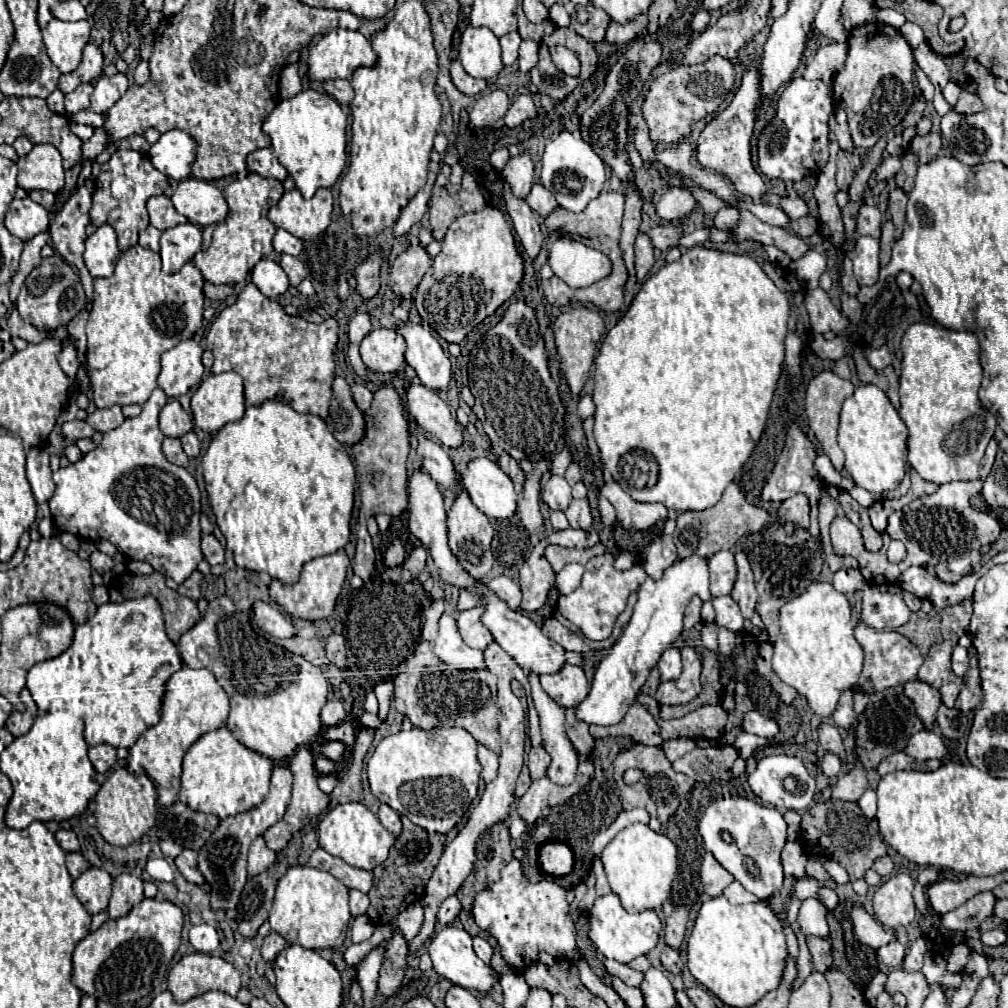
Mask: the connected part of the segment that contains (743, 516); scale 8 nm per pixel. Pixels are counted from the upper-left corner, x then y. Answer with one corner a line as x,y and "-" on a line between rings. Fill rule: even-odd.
733,481
731,485
727,485
721,501
705,511
685,511
677,517
677,529
673,533
673,541
677,545
677,553
679,559
693,555
695,551
703,557
709,557
717,551
723,549
731,549
741,537
751,535
751,533
759,533
761,529
765,529
769,525
769,513
761,511
759,507
753,507
751,503
747,503
741,483

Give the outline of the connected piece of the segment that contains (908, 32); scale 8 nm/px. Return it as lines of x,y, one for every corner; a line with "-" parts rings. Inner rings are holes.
907,21
899,31
901,31
901,35
907,39
907,43
909,43
911,47
917,47
917,45
923,41
923,31
919,29
919,25
915,25
915,23
911,23
911,21

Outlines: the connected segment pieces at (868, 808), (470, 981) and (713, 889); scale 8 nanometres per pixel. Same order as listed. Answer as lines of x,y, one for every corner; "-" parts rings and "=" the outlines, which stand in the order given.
867,789
863,793
863,797
859,799
859,807
861,807
861,811
865,813
867,819
875,817
875,813
877,813
877,795
875,795
873,789
=
445,925
445,927
437,929
435,935
433,935
433,939
429,941
427,951
429,951
429,955
431,955
433,969
435,969
441,977
449,979
449,981
455,983
455,985
469,987
469,989
477,989
477,991
481,991
481,993
489,993
489,989
493,987
493,983
497,981
497,973
495,973
491,967
487,967
487,965
475,955
475,951
473,951
473,947
471,947
471,935
469,935
465,929
457,927
457,925
=
707,853
701,863
701,881
703,881
705,893
711,897
717,897
717,895
723,895
723,889
733,883
733,875
727,873
715,861
715,857
711,853

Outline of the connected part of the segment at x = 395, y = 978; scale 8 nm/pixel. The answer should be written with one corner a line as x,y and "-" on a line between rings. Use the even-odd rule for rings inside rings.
395,935
389,941
383,941
381,947
385,949
385,953
383,953
383,965
379,971
379,991
385,997
391,997
403,981
409,949
403,935

